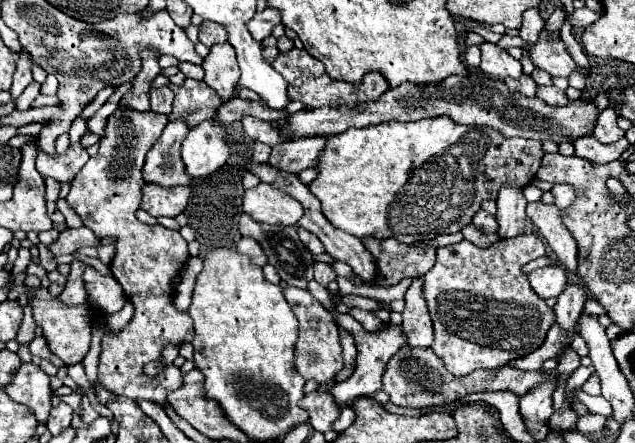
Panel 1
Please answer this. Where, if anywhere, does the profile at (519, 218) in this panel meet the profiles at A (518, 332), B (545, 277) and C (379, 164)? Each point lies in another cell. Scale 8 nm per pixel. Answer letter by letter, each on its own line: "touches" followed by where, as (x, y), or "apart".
A: touches (517, 235)
B: apart
C: touches (503, 185)

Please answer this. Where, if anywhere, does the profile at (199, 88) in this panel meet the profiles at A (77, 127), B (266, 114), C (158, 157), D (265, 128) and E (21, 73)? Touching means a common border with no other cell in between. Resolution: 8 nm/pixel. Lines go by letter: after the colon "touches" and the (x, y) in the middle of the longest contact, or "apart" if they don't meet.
A: apart
B: touches (216, 109)
C: touches (182, 119)
D: apart
E: apart

